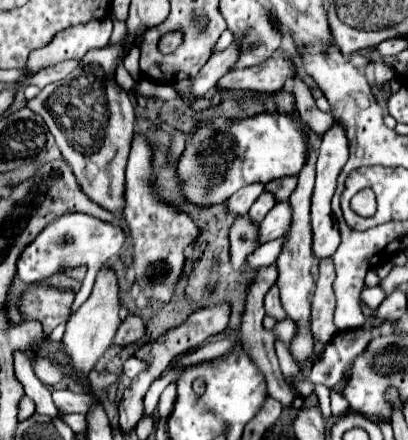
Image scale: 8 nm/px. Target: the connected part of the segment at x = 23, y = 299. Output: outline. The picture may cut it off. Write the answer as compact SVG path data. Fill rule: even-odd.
M40 283L32 285L26 293L22 293L18 299L20 315L24 321L38 319L46 335L50 335L54 327L58 327L70 317L76 295L72 289L58 289L54 285Z

